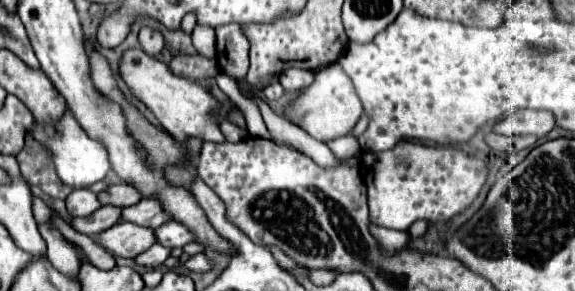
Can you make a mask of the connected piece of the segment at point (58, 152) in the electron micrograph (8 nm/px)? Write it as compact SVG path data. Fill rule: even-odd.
M69 110L55 124L33 124L31 134L35 140L39 140L39 144L45 150L49 150L53 154L53 162L57 166L57 174L59 174L61 182L71 188L85 188L93 182L99 182L111 170L111 166L107 162L105 146L101 142L95 142L93 138L89 138L85 134L85 130L79 126L79 122L75 122L75 118L71 116Z

